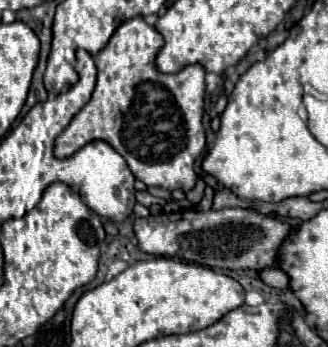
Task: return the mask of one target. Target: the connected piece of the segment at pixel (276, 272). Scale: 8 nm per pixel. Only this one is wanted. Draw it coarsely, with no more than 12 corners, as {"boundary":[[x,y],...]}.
{"boundary":[[280,268],[260,270],[264,284],[288,288],[288,278]]}

